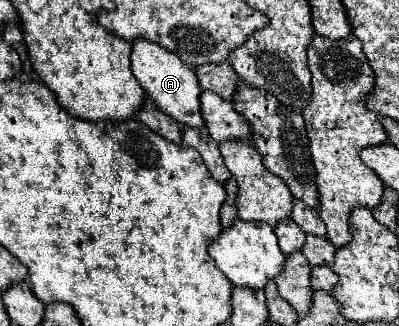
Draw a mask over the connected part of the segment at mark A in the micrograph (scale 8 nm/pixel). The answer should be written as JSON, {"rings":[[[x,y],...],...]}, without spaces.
{"rings":[[[134,41],[132,43],[132,53],[130,53],[130,65],[132,65],[132,73],[136,75],[140,87],[144,91],[148,91],[150,99],[170,117],[174,117],[178,123],[182,125],[190,125],[190,127],[202,127],[204,119],[200,113],[200,83],[196,73],[184,65],[176,53],[168,53],[168,49],[160,49],[160,45],[152,43],[152,41]]]}

